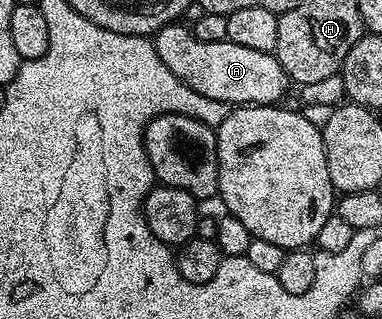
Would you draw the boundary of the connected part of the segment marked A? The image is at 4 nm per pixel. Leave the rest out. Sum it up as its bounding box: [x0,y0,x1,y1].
[152,23,291,107]

